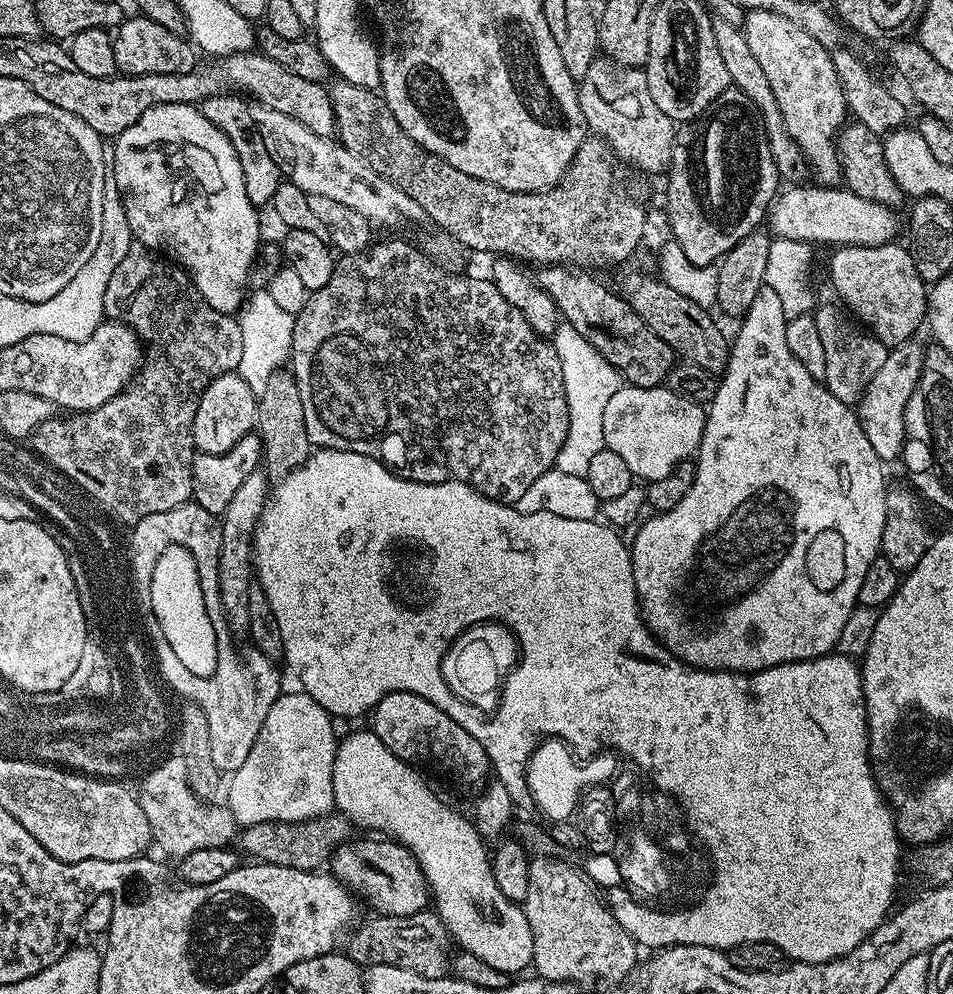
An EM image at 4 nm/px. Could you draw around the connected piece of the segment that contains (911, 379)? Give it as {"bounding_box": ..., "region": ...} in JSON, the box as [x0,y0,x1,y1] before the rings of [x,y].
{"bounding_box":[858,338,925,462],"region":[[[913,338],[895,345],[889,351],[886,362],[874,378],[870,378],[870,386],[866,386],[864,395],[858,401],[860,425],[870,438],[870,446],[874,446],[874,454],[882,462],[899,461],[904,451],[904,435],[906,434],[906,402],[910,402],[910,394],[914,394],[914,386],[918,386],[918,378],[922,374],[925,345]]]}

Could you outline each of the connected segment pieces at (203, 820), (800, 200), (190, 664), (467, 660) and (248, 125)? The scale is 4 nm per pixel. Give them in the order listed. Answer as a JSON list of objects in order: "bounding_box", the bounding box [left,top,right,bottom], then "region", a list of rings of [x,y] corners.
[{"bounding_box":[138,761,238,858],"region":[[[172,761],[155,772],[138,799],[150,822],[152,844],[160,847],[168,856],[183,858],[194,854],[194,850],[226,848],[237,839],[238,823],[227,807],[203,805],[192,800],[191,792],[185,787],[182,763]]]},{"bounding_box":[766,186,902,248],"region":[[[788,186],[777,195],[766,217],[767,227],[773,237],[781,240],[797,240],[813,246],[832,244],[831,246],[855,246],[857,248],[873,248],[879,244],[886,244],[897,239],[896,231],[901,231],[902,220],[891,208],[882,206],[878,202],[870,202],[866,198],[858,198],[858,194],[849,192],[844,186]]]},{"bounding_box":[150,547,216,674],"region":[[[171,547],[154,563],[150,580],[150,604],[153,616],[158,620],[166,641],[174,650],[175,657],[193,674],[214,674],[216,665],[216,639],[214,629],[206,615],[209,601],[202,594],[202,586],[196,579],[198,570],[194,558],[179,547]]]},{"bounding_box":[442,621,519,714],"region":[[[488,621],[465,629],[452,643],[442,662],[443,676],[460,698],[488,714],[499,704],[500,689],[519,656],[518,641],[511,629],[503,623]]]},{"bounding_box":[198,94,282,206],"region":[[[240,94],[211,96],[200,101],[198,105],[200,113],[210,118],[210,122],[214,122],[214,126],[218,126],[218,130],[222,130],[226,138],[230,138],[230,146],[234,146],[238,162],[242,162],[242,178],[246,178],[246,194],[250,202],[257,206],[263,204],[268,206],[274,198],[274,190],[278,190],[278,186],[282,183],[282,173],[276,165],[276,159],[270,154],[254,118],[250,118],[248,106],[249,101]]]}]

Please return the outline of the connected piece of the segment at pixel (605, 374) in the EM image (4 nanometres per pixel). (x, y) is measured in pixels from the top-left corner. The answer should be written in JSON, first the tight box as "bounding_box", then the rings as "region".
{"bounding_box":[550,322,622,477],"region":[[[567,322],[560,323],[550,342],[558,354],[558,362],[562,362],[562,382],[566,386],[566,402],[568,403],[568,433],[566,442],[562,442],[562,450],[556,459],[555,471],[562,474],[574,474],[587,477],[590,460],[598,450],[604,448],[602,434],[602,414],[610,398],[622,387],[622,377],[617,369],[574,330]]]}

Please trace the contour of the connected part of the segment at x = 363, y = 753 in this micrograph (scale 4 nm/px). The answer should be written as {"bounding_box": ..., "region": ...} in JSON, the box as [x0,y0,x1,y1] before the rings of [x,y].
{"bounding_box":[334,731,534,974],"region":[[[374,731],[343,737],[334,758],[339,815],[347,816],[353,825],[377,828],[377,833],[408,847],[426,874],[436,915],[463,951],[482,958],[494,970],[515,974],[527,969],[534,954],[530,922],[526,922],[523,907],[498,890],[484,837],[469,817],[455,812],[415,771],[419,772],[409,761],[395,756]]]}

